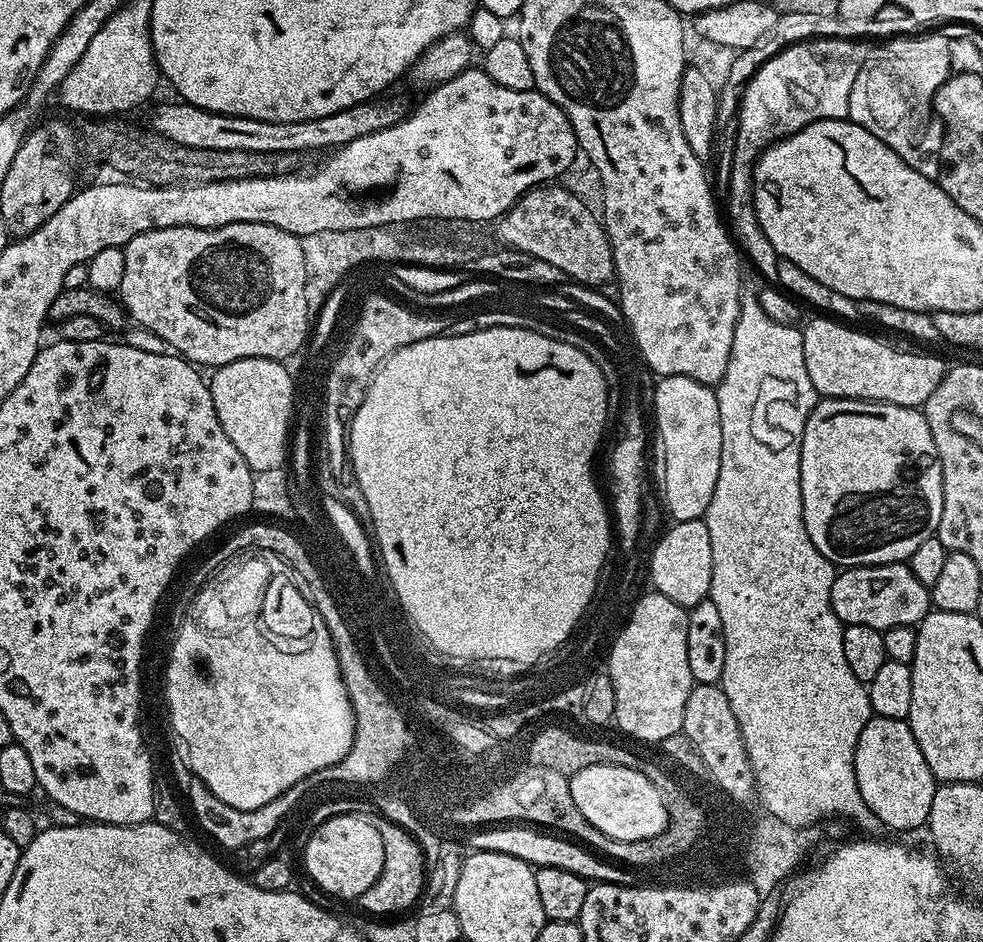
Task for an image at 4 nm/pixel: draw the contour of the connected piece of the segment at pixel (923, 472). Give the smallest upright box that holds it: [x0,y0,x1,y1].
[800,399,942,569]

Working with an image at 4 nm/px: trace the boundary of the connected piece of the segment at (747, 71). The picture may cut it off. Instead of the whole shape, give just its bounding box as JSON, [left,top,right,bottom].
[717,12,858,122]

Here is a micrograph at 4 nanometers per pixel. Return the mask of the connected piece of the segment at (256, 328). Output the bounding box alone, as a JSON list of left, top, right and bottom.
[118,222,310,370]

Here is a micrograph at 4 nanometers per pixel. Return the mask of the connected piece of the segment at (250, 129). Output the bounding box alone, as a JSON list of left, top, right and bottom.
[146,96,410,154]

